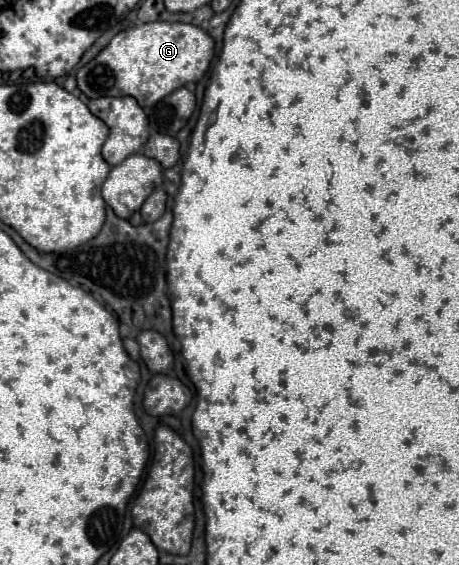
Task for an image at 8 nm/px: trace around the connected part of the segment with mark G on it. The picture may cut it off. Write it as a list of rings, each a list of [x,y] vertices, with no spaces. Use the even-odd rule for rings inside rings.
[[[147,22],[127,28],[85,66],[77,70],[77,86],[87,98],[133,96],[143,108],[157,104],[173,90],[197,82],[214,57],[215,42],[199,26],[183,22]]]

